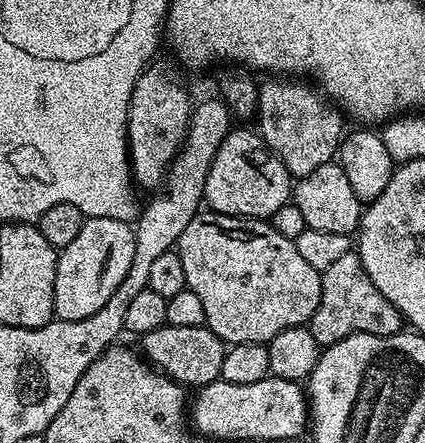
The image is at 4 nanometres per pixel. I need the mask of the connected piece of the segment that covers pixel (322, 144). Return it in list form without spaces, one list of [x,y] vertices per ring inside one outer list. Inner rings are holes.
[[[271,77],[268,83],[260,82],[257,90],[259,93],[259,108],[257,116],[257,130],[269,149],[289,169],[292,177],[302,177],[313,173],[313,169],[321,169],[321,165],[332,162],[339,154],[339,145],[343,142],[345,134],[345,116],[330,99],[324,97],[314,86],[306,87],[306,82],[296,81],[291,77]]]

